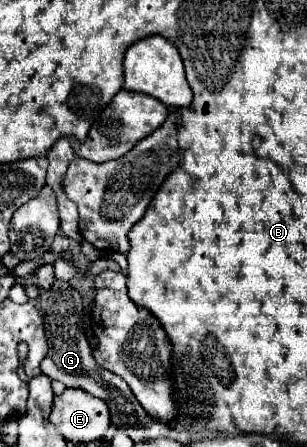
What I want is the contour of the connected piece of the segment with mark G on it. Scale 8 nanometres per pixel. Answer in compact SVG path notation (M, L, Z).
M59 283L49 289L49 301L47 301L47 313L43 315L43 325L45 325L45 335L49 343L49 355L41 363L43 375L49 379L57 379L65 383L67 387L79 387L99 399L103 399L109 409L111 409L111 423L121 429L129 427L151 427L155 421L145 413L145 409L133 399L133 393L129 391L127 383L105 371L101 365L91 355L89 343L83 333L83 303L81 295L77 289L73 289L69 283Z

